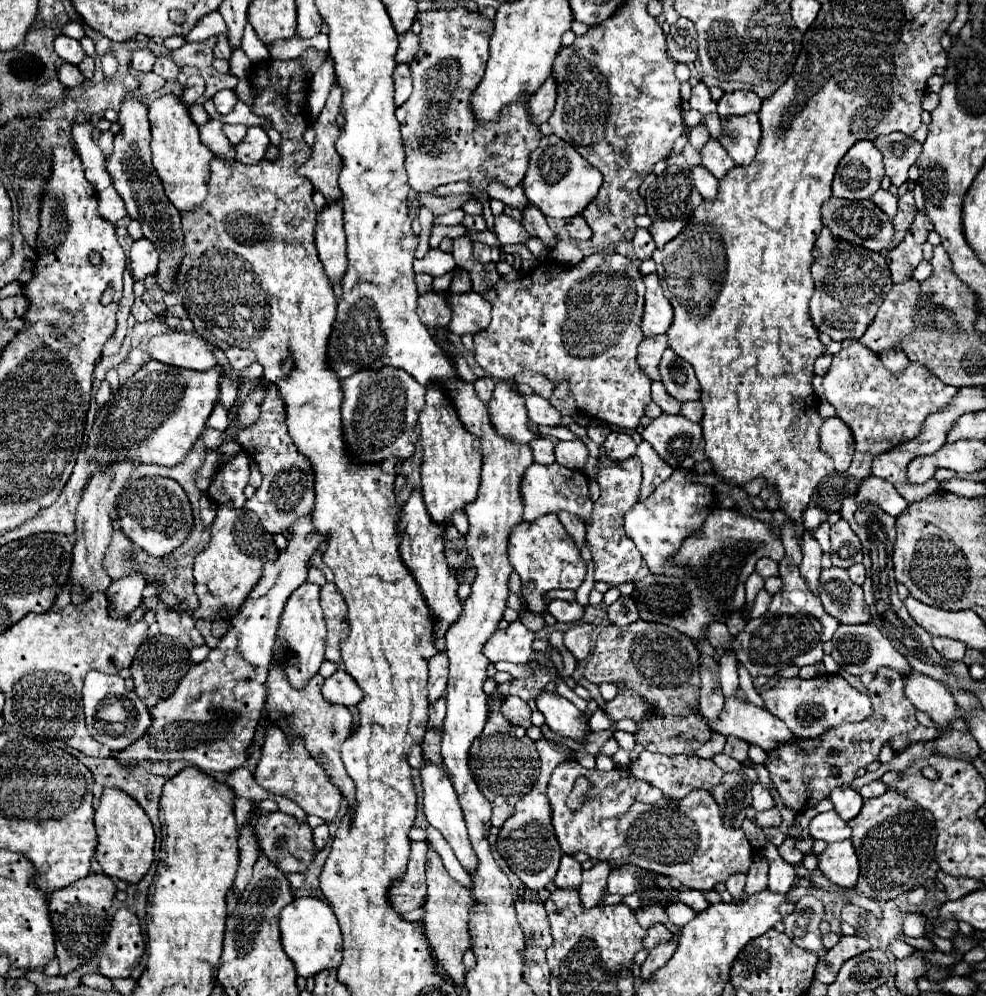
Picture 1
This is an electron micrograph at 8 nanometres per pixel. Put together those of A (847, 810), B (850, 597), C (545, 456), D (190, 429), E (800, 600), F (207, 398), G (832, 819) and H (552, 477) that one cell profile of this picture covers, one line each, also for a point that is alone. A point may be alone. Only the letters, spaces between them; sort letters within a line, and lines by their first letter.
A
B
C
D F
E
G
H

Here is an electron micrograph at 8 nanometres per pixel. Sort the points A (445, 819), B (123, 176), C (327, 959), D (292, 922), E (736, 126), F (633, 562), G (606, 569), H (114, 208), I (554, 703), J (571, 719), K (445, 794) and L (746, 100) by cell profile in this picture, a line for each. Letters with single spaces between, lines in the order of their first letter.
A K
B
C D
E
F G
H
I J
L

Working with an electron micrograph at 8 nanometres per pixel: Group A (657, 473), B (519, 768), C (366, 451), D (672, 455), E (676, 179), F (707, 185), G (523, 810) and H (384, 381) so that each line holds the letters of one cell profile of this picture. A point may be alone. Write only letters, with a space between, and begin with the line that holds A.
A
B
C H
D
E
F
G

